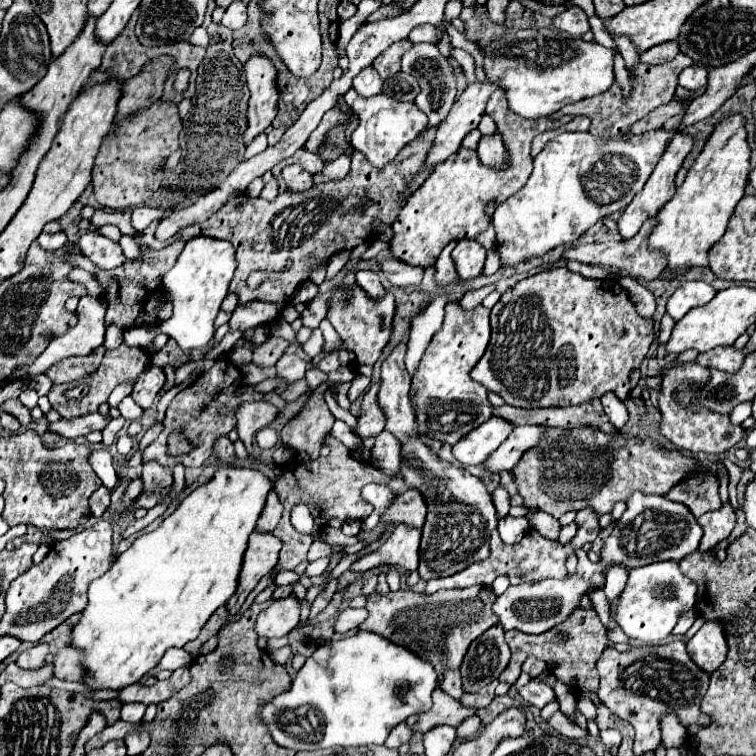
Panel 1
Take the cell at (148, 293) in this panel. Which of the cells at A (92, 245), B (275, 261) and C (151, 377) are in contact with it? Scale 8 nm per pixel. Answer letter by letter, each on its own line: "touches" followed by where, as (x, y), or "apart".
A: touches (114, 267)
B: touches (165, 246)
C: apart

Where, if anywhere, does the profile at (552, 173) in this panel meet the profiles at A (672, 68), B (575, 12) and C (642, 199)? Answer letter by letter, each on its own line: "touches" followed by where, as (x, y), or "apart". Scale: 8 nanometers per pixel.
A: touches (607, 136)
B: apart
C: touches (649, 176)

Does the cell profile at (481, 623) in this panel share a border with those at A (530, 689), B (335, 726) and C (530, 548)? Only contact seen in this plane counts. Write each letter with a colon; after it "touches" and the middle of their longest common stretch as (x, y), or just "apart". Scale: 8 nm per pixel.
A: apart
B: touches (407, 649)
C: touches (457, 588)

